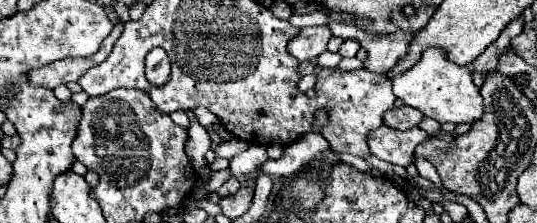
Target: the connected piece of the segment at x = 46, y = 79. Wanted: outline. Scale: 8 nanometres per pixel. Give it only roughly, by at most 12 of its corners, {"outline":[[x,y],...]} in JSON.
{"outline":[[120,23],[96,55],[68,57],[26,73],[32,87],[54,89],[78,81],[82,71],[110,55]]}

